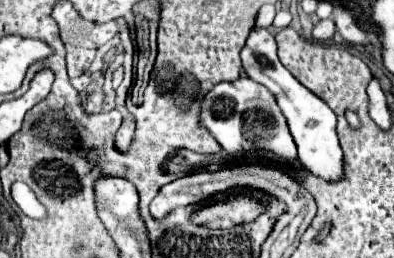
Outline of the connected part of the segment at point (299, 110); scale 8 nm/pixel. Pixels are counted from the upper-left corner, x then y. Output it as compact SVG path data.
M255 27L241 51L241 61L245 73L265 85L279 103L283 115L287 117L287 125L291 129L291 135L295 139L297 151L299 151L299 163L315 177L321 177L325 181L339 181L343 179L343 151L339 147L339 139L335 133L337 115L327 107L323 99L319 99L315 93L311 93L307 87L303 87L279 61L277 57L277 43L273 33L267 29Z

